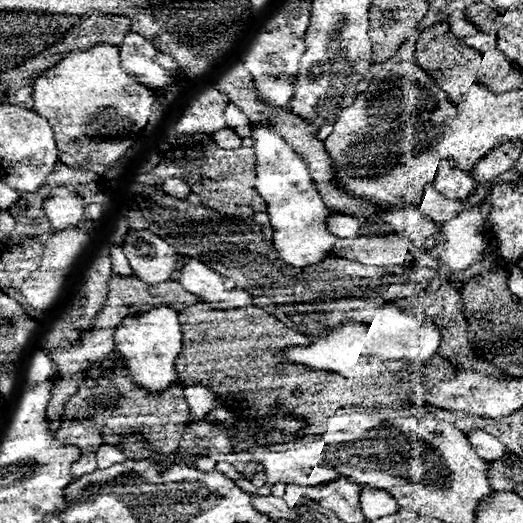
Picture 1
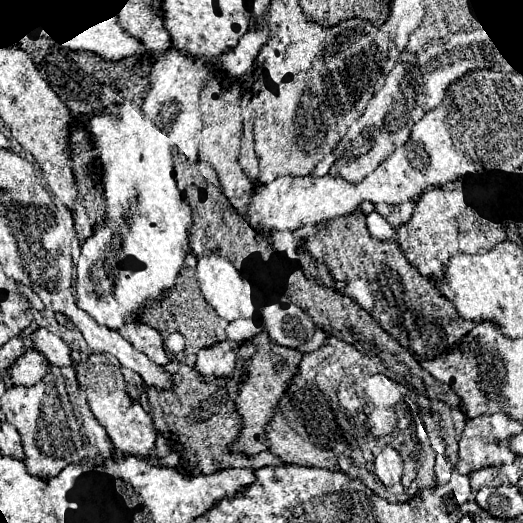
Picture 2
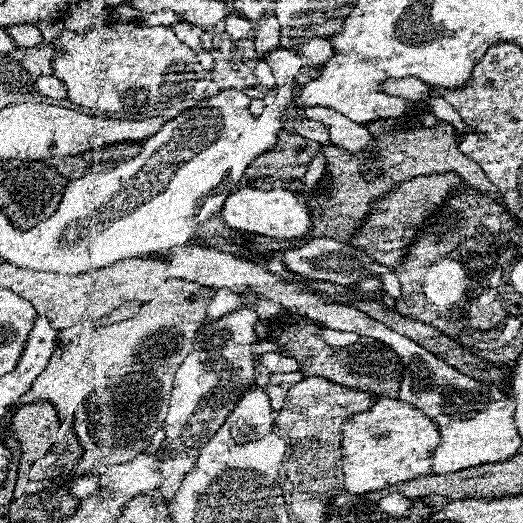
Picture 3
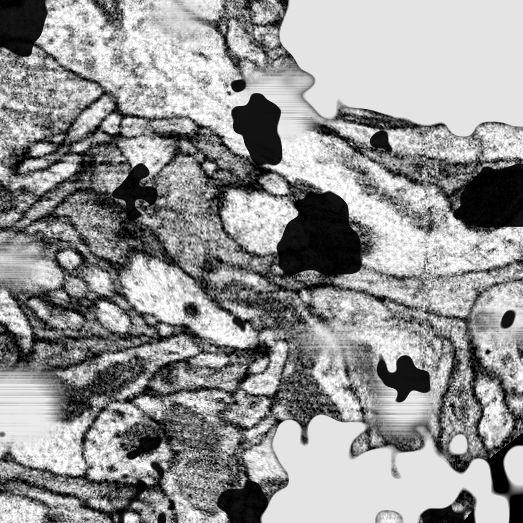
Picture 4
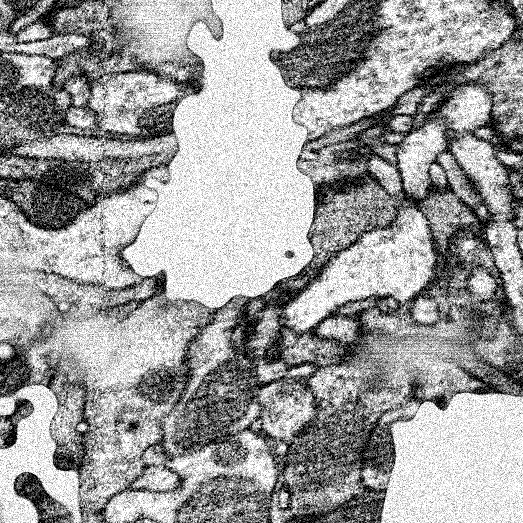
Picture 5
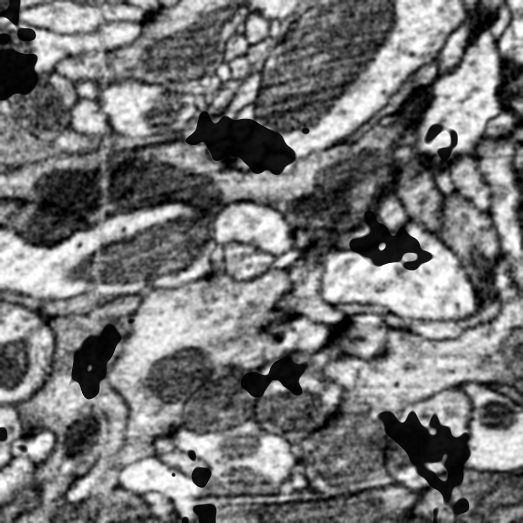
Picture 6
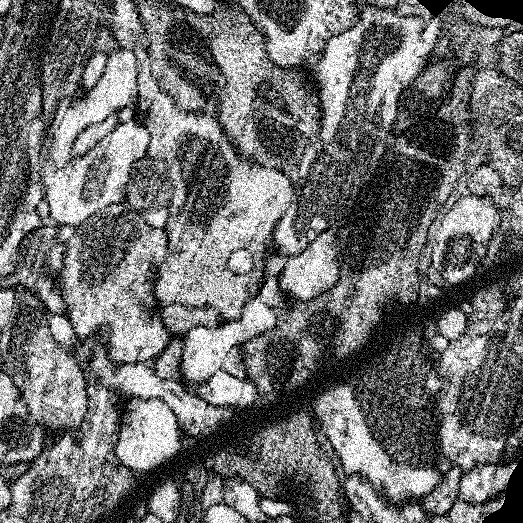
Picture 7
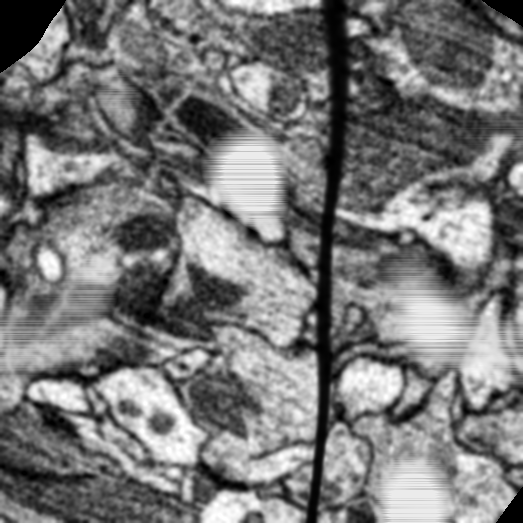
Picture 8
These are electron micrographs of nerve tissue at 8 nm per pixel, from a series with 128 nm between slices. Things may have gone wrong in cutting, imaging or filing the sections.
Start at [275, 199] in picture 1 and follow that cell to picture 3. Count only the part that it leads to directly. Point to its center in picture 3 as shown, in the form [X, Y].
[233, 510]

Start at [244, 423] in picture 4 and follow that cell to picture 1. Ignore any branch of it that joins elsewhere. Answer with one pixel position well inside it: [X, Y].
[234, 117]

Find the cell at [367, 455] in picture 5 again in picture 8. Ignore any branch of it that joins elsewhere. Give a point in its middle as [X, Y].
[336, 471]

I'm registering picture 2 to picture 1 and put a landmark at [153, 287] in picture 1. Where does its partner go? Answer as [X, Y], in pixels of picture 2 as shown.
[262, 343]

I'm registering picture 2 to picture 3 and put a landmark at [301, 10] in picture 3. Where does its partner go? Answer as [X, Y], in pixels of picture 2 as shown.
[37, 413]

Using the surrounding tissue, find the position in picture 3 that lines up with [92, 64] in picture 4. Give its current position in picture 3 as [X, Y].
[437, 56]

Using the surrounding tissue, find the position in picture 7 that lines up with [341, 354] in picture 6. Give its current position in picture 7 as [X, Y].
[131, 307]

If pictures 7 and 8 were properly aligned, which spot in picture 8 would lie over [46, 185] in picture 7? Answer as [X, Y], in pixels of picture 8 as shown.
[146, 460]

